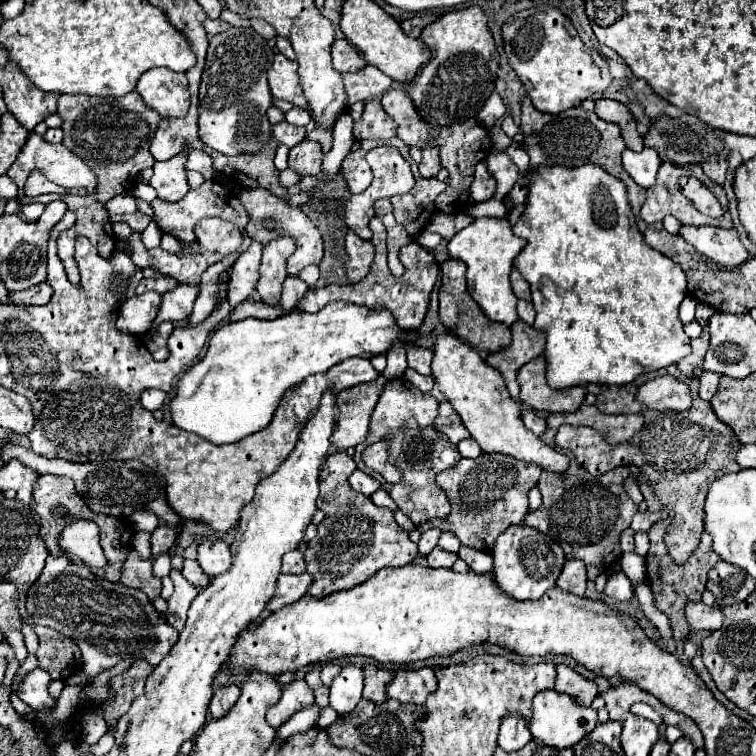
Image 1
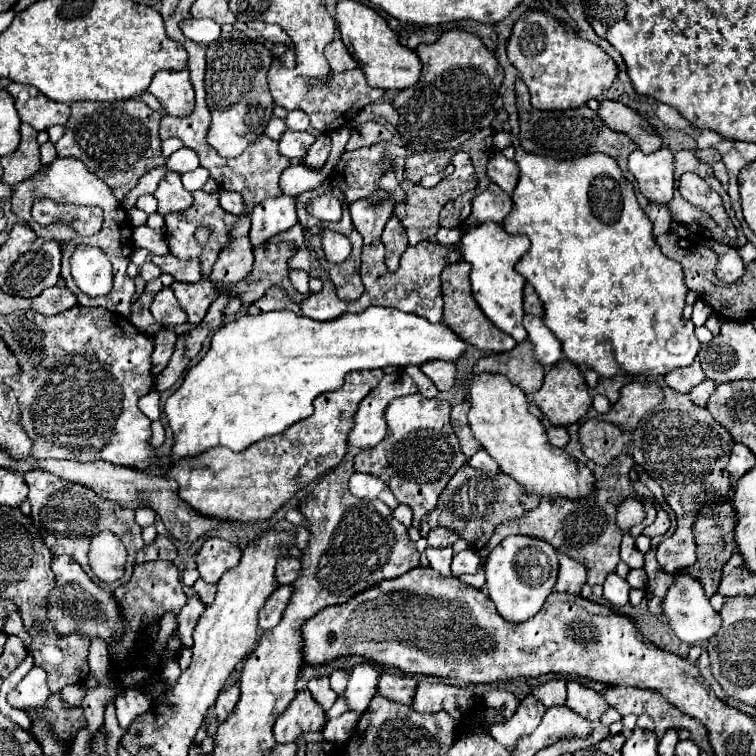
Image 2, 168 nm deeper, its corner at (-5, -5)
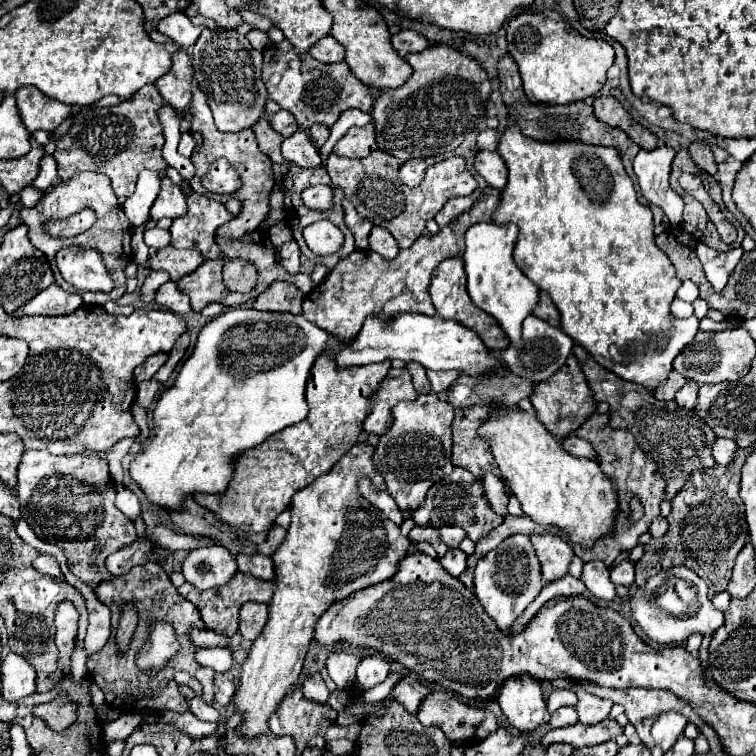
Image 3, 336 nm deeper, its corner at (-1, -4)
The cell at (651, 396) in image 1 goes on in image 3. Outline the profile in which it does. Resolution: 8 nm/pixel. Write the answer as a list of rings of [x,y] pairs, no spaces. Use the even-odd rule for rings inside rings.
[[[687,381],[685,387],[677,391],[675,403],[681,405],[683,409],[693,409],[695,407],[695,399],[697,399],[697,391],[699,391],[699,385],[695,385],[693,381]]]

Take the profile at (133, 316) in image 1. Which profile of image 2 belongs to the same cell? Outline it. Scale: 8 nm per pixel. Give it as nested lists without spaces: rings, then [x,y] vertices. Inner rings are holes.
[[[163,288],[161,292],[157,292],[157,296],[153,298],[151,304],[151,314],[155,318],[157,324],[161,326],[179,326],[187,322],[187,316],[183,316],[183,310],[177,302],[177,298],[173,296],[171,288]]]

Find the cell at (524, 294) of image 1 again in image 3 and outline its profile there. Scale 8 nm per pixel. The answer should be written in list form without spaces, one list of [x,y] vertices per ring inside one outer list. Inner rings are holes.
[[[545,291],[541,293],[539,305],[535,307],[533,315],[539,317],[539,319],[543,319],[543,321],[547,321],[547,323],[551,323],[553,327],[559,327],[559,311],[557,311],[557,307],[553,305],[551,297],[549,297]]]

